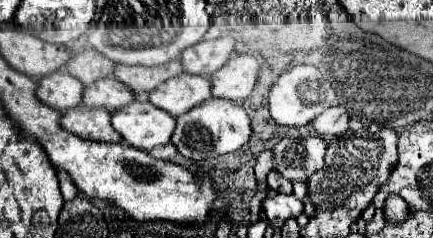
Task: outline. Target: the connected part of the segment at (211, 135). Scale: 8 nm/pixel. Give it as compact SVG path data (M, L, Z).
M210 98L204 104L198 104L190 112L186 112L184 116L178 116L176 120L178 124L172 142L182 156L192 160L206 160L228 152L236 152L250 140L252 132L250 116L246 114L246 110L240 104L224 98Z

